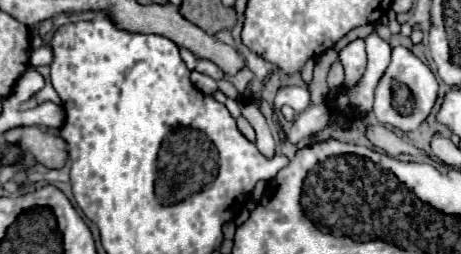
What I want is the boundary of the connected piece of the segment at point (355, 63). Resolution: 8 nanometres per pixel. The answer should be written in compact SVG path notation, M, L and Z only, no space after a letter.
M355 40L351 42L349 46L345 46L339 54L339 60L345 68L345 80L343 80L343 86L349 90L349 88L355 88L365 72L365 64L367 64L367 58L365 58L365 42L363 40Z

